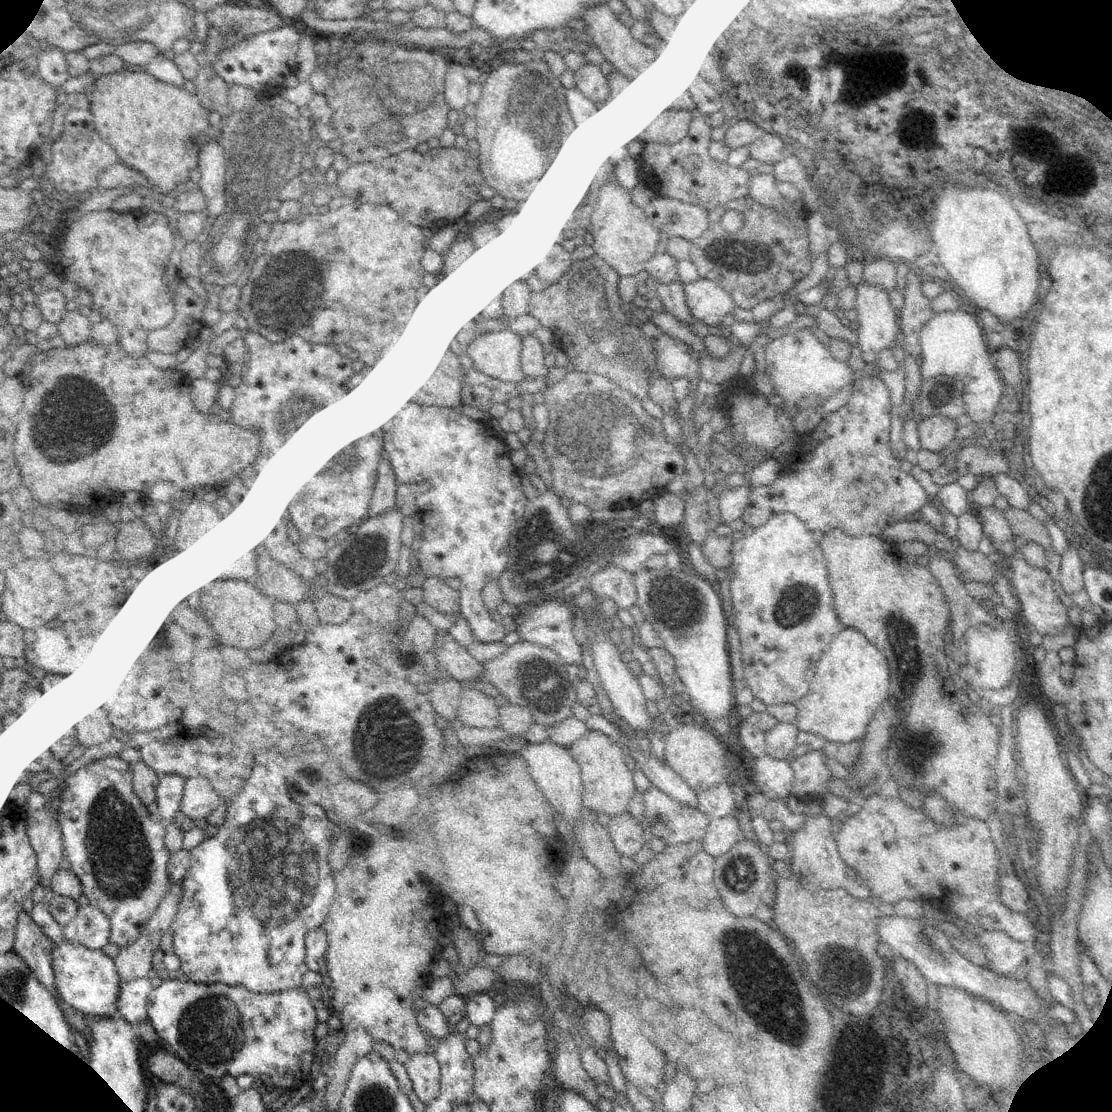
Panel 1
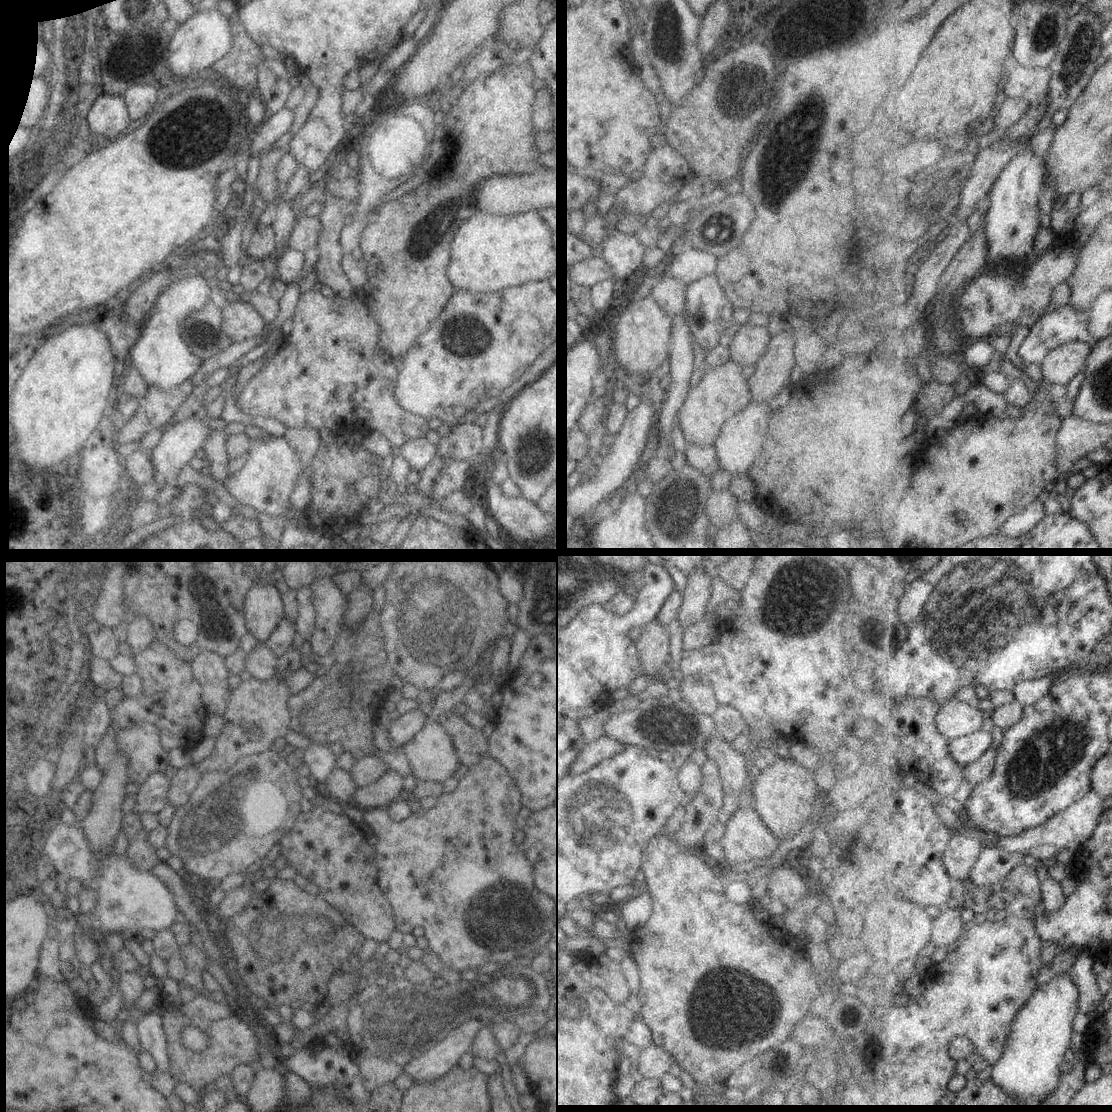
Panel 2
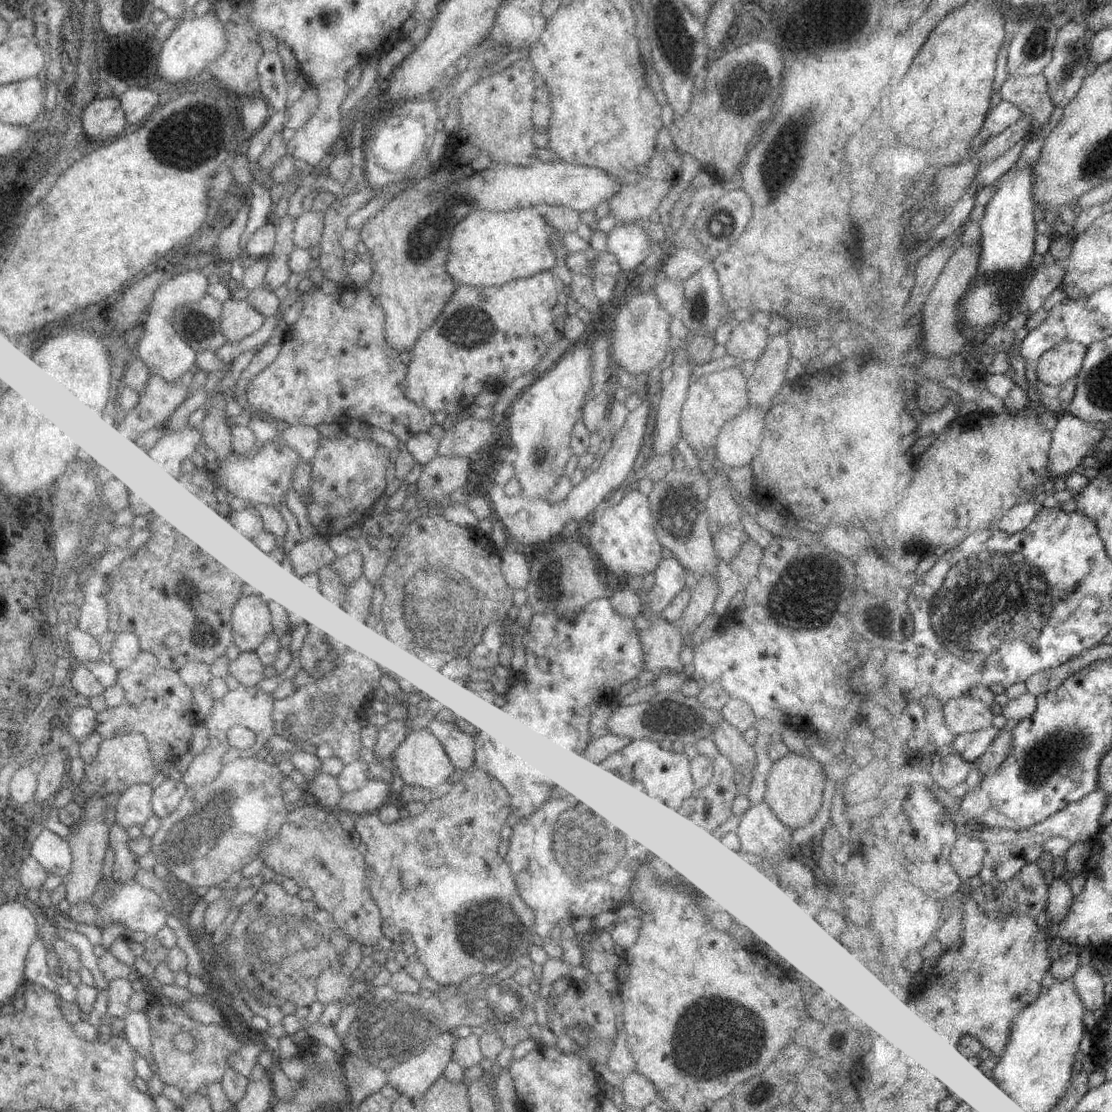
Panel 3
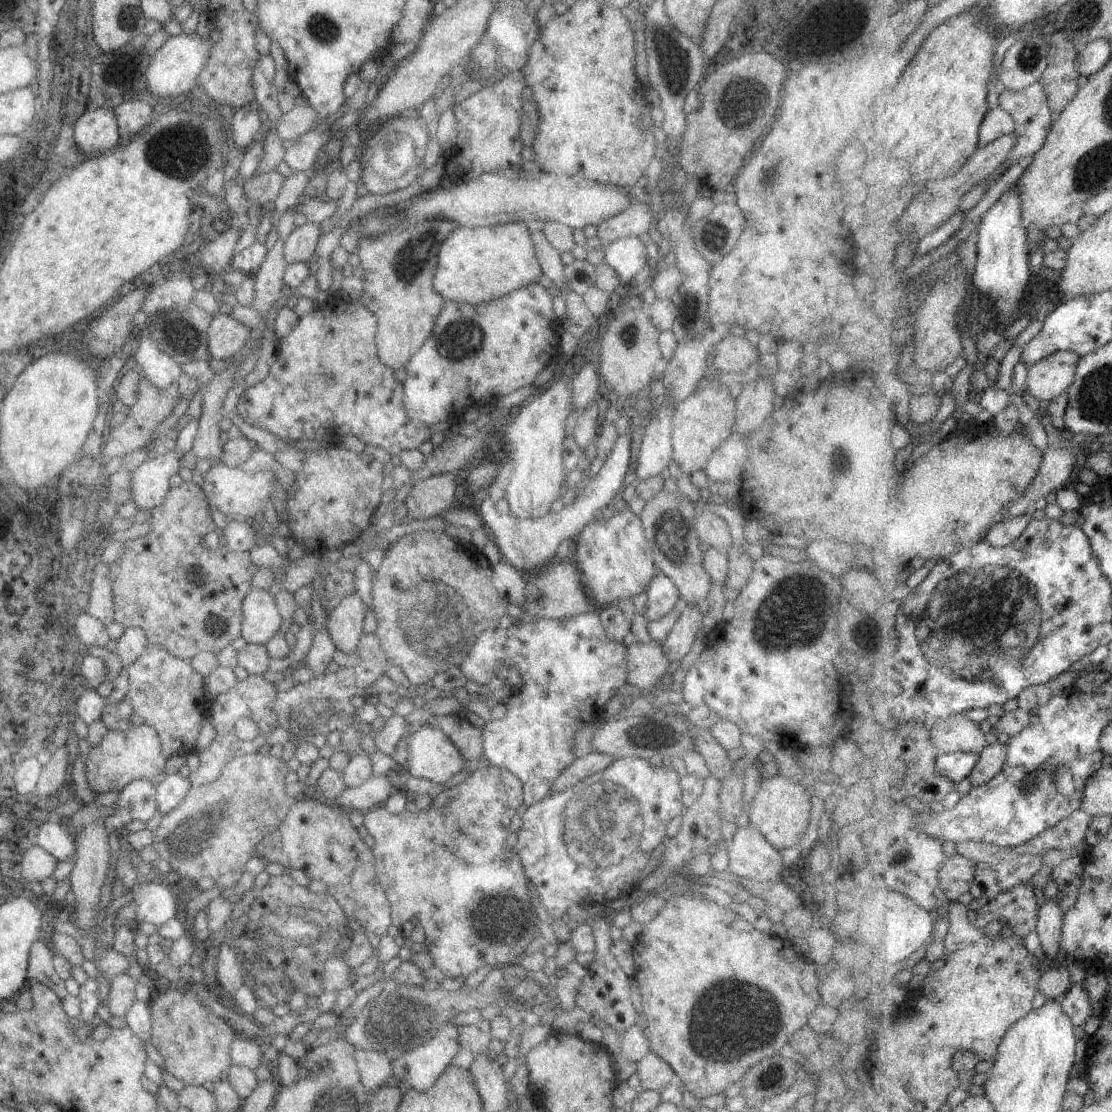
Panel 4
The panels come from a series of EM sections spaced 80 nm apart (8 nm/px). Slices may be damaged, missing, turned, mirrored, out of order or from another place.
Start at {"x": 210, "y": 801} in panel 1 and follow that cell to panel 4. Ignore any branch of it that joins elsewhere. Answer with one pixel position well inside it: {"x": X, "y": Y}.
{"x": 959, "y": 734}

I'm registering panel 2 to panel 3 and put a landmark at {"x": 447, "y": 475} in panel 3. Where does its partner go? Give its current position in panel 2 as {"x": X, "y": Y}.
{"x": 445, "y": 482}

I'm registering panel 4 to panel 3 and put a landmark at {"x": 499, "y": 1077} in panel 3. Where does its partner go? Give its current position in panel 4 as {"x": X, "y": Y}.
{"x": 511, "y": 1061}

